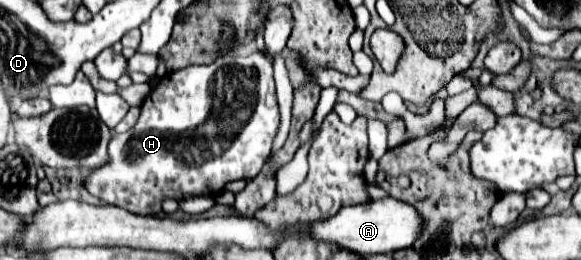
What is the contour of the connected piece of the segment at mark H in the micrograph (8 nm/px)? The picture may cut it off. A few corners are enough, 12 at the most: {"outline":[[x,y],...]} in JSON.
{"outline":[[265,50],[169,72],[85,188],[135,214],[257,176],[279,124]]}

